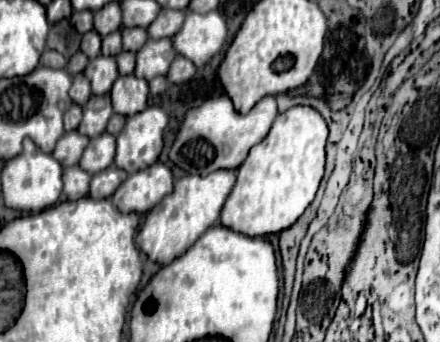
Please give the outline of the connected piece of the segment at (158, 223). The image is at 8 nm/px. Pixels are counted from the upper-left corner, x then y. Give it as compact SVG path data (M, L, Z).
M216 171L206 177L184 175L182 179L178 179L174 183L174 191L146 215L146 221L136 235L136 245L140 247L140 251L144 251L150 261L156 261L160 265L168 265L170 261L180 257L188 247L196 243L200 235L206 233L206 229L216 225L220 209L234 187L234 181L236 171Z

